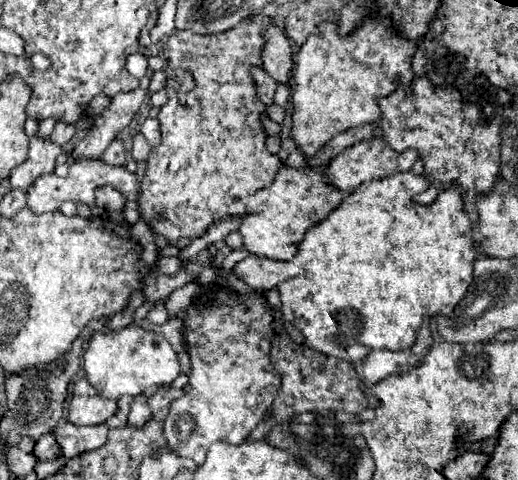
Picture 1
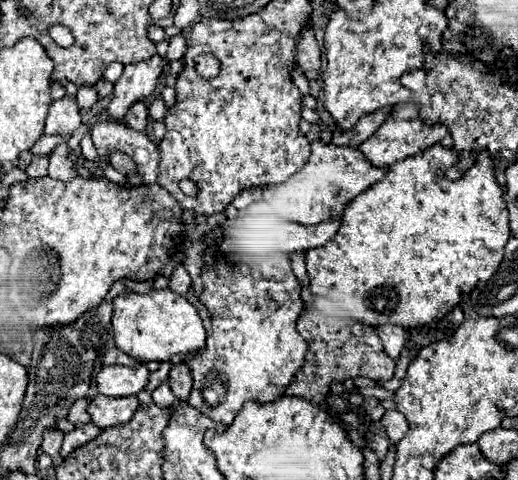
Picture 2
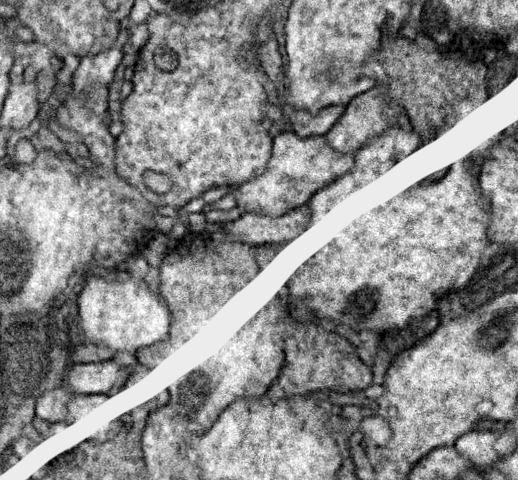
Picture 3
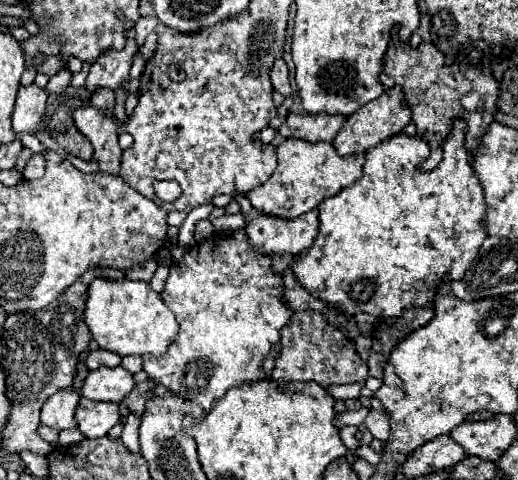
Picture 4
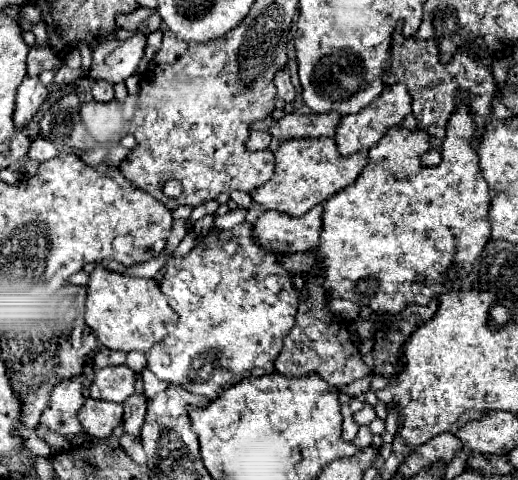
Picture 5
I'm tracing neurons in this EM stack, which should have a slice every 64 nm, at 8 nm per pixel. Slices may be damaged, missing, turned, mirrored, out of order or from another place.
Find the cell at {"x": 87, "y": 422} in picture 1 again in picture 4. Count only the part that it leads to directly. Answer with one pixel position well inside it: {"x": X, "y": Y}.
{"x": 106, "y": 385}

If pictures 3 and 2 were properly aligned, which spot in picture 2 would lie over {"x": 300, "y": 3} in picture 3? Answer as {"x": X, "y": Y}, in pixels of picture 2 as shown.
{"x": 341, "y": 11}

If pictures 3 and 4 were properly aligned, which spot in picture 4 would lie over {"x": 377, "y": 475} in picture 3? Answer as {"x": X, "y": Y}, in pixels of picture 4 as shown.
{"x": 372, "y": 467}

